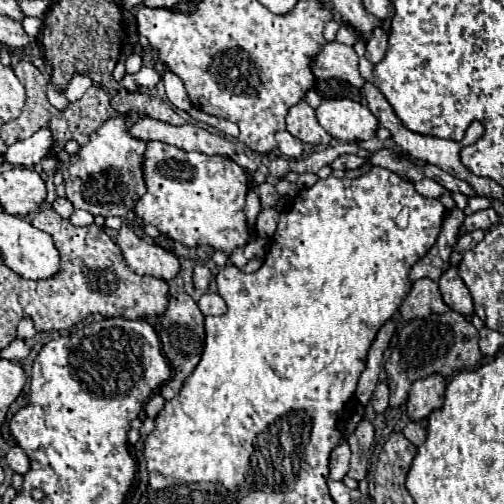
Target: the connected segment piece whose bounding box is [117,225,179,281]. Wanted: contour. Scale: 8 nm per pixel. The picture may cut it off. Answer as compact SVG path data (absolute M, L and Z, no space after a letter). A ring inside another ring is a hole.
M129 225L119 229L117 245L127 265L139 275L153 275L171 281L179 271L179 259L171 251L141 239Z

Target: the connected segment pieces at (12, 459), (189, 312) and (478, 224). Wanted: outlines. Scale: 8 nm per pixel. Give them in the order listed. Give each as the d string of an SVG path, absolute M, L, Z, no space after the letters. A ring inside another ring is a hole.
M13 447L13 449L7 453L5 461L7 461L7 465L9 465L15 473L19 473L19 475L25 475L25 473L29 471L29 467L31 467L29 457L27 457L27 453L25 453L21 447Z
M177 293L169 299L169 305L167 305L167 311L161 319L161 331L159 331L159 339L161 339L161 347L163 347L163 353L165 357L169 359L171 363L171 369L173 369L173 375L167 383L161 385L159 389L159 395L163 399L173 399L185 377L191 375L191 371L195 369L195 365L199 363L201 359L201 353L203 353L203 345L205 345L205 329L203 329L203 313L199 311L197 303L185 295L185 293Z
M493 207L483 209L483 211L477 211L477 213L465 217L463 227L461 227L461 235L463 235L463 233L471 233L471 231L475 231L475 229L487 231L487 229L489 229L491 225L495 225L497 221L499 221L499 215L495 213Z

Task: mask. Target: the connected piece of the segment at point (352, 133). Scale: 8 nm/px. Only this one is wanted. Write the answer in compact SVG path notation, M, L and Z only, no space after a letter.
M351 99L323 101L315 113L319 125L339 141L357 143L371 139L379 127L377 117L367 107Z

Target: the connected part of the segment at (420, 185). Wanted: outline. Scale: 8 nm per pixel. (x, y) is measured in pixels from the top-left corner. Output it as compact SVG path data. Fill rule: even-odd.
M421 179L421 181L417 181L415 183L415 189L417 189L417 193L421 193L423 197L433 197L433 199L437 199L439 195L449 195L449 191L445 189L445 187L441 187L439 183L435 183L433 179Z

